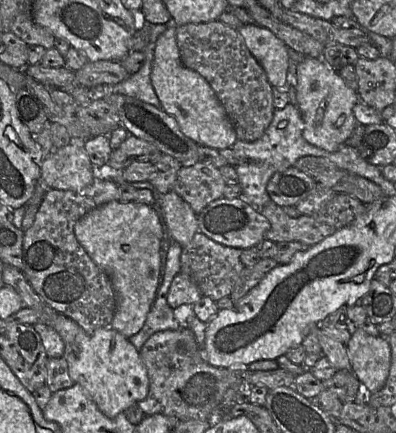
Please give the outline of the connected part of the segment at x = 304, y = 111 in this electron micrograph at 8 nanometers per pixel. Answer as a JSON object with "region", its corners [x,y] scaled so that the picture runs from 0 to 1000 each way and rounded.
{"region":[[[768,132],[750,150],[742,176],[747,242],[768,279],[765,316],[816,346],[838,351],[869,335],[904,286],[891,247],[907,233],[861,176],[813,136]]]}

